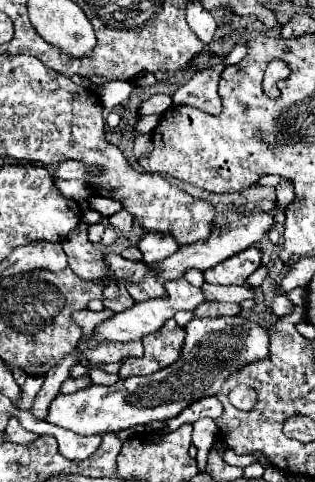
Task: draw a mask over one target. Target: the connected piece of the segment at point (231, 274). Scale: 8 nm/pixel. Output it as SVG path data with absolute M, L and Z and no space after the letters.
M249 247L243 253L237 253L235 257L229 257L229 261L223 261L221 265L215 265L213 269L207 269L203 273L205 283L251 287L247 283L247 277L261 265L261 257L263 257L261 249Z

